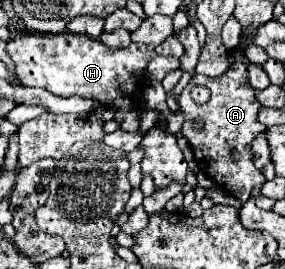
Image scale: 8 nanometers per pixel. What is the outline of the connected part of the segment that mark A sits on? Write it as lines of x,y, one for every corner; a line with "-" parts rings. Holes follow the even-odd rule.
238,49
234,53
234,65
230,71
226,71
220,77
196,75
190,79
190,83
182,89
182,93
178,97
180,111
184,113
182,135
188,139
200,171
204,175
208,175
218,185
220,191
236,197
240,203
246,203
250,199
250,191
254,185
262,185
266,181
264,175
252,163
252,151
250,151
252,139
258,133
264,133
266,127
262,123
258,123
260,105
256,101
256,91
248,83
246,65
248,65
248,59
-
198,85
210,89
210,101
204,105
196,105
190,95
190,91
-
194,117
200,117
204,121
202,131
196,131
192,127

